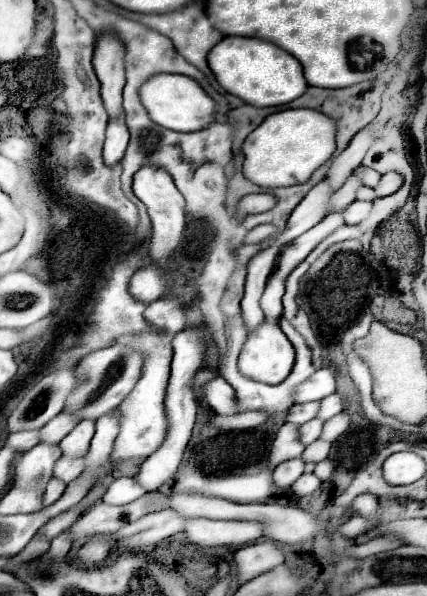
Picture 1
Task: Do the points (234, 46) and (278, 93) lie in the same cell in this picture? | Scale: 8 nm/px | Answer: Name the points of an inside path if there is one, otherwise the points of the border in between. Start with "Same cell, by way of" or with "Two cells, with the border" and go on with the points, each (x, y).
Same cell, by way of (263, 74)

